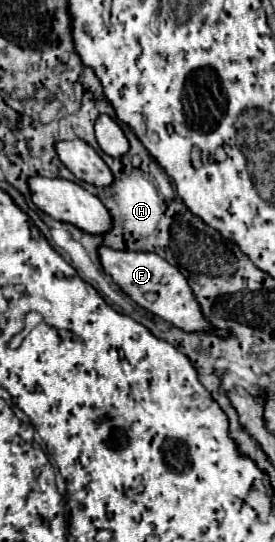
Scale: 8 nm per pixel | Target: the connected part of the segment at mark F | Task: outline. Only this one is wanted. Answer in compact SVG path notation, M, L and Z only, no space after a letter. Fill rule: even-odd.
M98 247L98 257L104 273L108 273L114 283L142 309L162 317L174 327L184 331L210 331L210 323L202 319L194 293L182 273L176 267L170 267L166 259L156 253L132 253L132 251L114 251L110 247Z

